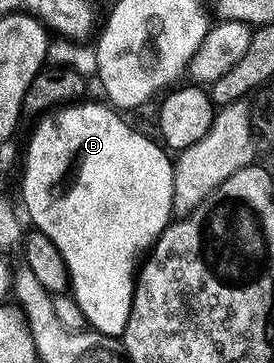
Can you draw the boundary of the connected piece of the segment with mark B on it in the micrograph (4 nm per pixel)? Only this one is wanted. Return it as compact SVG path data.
M83 99L78 103L64 105L36 120L39 122L36 123L35 130L32 131L31 138L27 141L27 150L23 153L23 178L19 181L19 189L23 192L23 205L27 208L32 223L35 224L32 226L50 239L53 247L57 247L57 251L61 253L61 259L65 261L69 278L69 293L74 298L77 307L80 308L84 322L92 330L119 339L122 338L125 323L129 319L129 311L133 303L133 291L135 290L135 278L141 264L141 258L150 250L157 238L163 234L163 230L173 220L171 204L173 203L173 171L175 166L168 150L154 136L151 136L152 138L146 137L145 134L130 129L119 118L122 116L110 104L98 105L95 101L87 100Z

